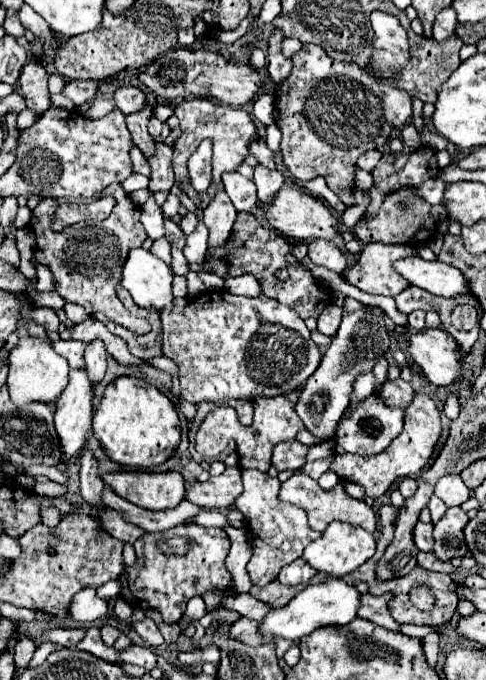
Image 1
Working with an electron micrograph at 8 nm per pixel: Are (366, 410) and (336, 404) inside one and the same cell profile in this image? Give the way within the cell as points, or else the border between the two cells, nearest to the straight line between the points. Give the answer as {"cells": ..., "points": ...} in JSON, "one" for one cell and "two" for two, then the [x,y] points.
{"cells":"two","points":[[337,432],[338,424],[340,423],[340,420],[343,418],[345,411],[348,409],[348,406],[350,406]]}

